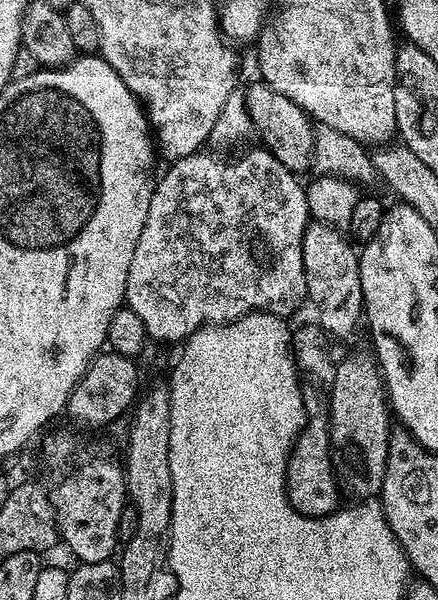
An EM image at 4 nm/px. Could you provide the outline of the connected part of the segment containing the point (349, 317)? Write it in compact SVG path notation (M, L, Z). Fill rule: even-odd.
M323 221L309 222L304 240L302 241L302 265L306 273L307 298L312 299L314 306L320 310L319 324L329 336L348 335L356 327L356 322L361 322L364 310L364 298L362 297L362 277L360 276L360 257L357 248L348 244L349 236L341 228L333 227L331 223Z

